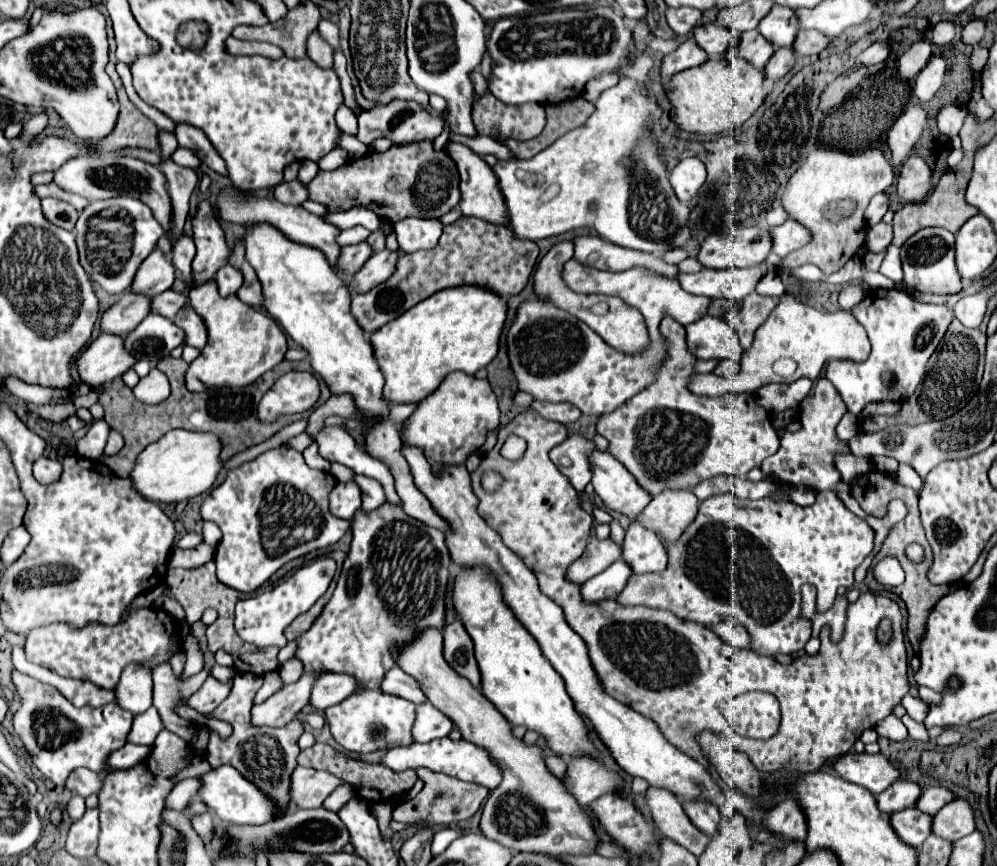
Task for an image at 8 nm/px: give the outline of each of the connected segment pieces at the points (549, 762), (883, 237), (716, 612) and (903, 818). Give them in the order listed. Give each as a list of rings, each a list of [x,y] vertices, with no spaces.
[[[548,754],[548,756],[544,758],[544,764],[546,764],[546,768],[548,768],[556,778],[562,778],[564,772],[566,772],[566,762],[564,762],[560,756],[556,756],[556,754]]]
[[[874,224],[866,230],[866,248],[868,252],[884,252],[884,248],[892,242],[892,226],[890,224]]]
[[[832,490],[818,492],[816,502],[806,508],[794,502],[774,502],[768,498],[750,502],[736,500],[736,496],[728,494],[712,496],[700,504],[698,516],[688,526],[684,536],[676,544],[666,546],[670,556],[668,568],[654,574],[632,574],[624,590],[618,594],[618,602],[626,606],[644,604],[650,608],[668,610],[678,618],[704,626],[734,618],[748,628],[754,652],[764,656],[794,654],[804,648],[812,630],[812,622],[802,616],[802,584],[814,584],[818,588],[818,610],[828,610],[834,604],[838,588],[850,588],[854,584],[854,570],[872,552],[872,540],[872,528],[862,518],[852,514]]]
[[[906,808],[890,814],[890,826],[894,828],[896,836],[912,848],[918,848],[930,836],[930,822],[932,816],[916,812],[916,808]]]

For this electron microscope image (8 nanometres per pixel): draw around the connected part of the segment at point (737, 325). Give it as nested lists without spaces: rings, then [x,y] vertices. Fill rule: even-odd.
[[[752,292],[748,298],[744,298],[742,306],[738,310],[732,310],[724,316],[724,320],[730,324],[730,328],[738,334],[740,346],[748,350],[754,340],[754,332],[764,320],[768,318],[768,312],[772,312],[772,306],[776,306],[776,298],[764,298]]]

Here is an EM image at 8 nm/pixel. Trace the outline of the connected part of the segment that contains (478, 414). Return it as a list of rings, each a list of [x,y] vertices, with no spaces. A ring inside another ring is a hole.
[[[450,372],[442,384],[424,398],[414,414],[402,424],[402,442],[406,446],[416,446],[424,452],[436,476],[442,474],[444,466],[464,464],[470,454],[480,450],[486,442],[490,430],[500,426],[500,410],[496,394],[492,392],[488,380],[478,380],[476,376],[464,372]]]

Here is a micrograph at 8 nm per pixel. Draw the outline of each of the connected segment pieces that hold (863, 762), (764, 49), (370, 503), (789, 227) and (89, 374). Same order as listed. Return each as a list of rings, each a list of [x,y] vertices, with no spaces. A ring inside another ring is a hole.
[[[844,754],[832,762],[834,774],[840,778],[864,786],[872,794],[882,792],[888,784],[898,780],[896,766],[880,754]]]
[[[752,30],[752,32],[744,32],[740,36],[740,42],[736,44],[734,52],[730,48],[724,58],[728,62],[732,62],[732,58],[742,58],[756,70],[762,70],[764,64],[768,62],[768,58],[772,56],[772,52],[774,52],[772,44],[768,44],[768,40],[764,40],[756,30]]]
[[[356,476],[354,482],[360,484],[360,488],[364,492],[364,504],[362,504],[364,512],[372,512],[386,502],[386,494],[384,494],[382,484],[378,480],[368,478],[368,476]]]
[[[786,220],[780,226],[770,226],[768,232],[772,238],[772,252],[778,254],[780,258],[792,250],[802,248],[808,242],[808,230],[800,228],[800,224],[792,220]]]
[[[100,334],[90,346],[76,358],[80,380],[90,388],[110,384],[136,364],[134,356],[124,352],[124,340],[120,336]]]

